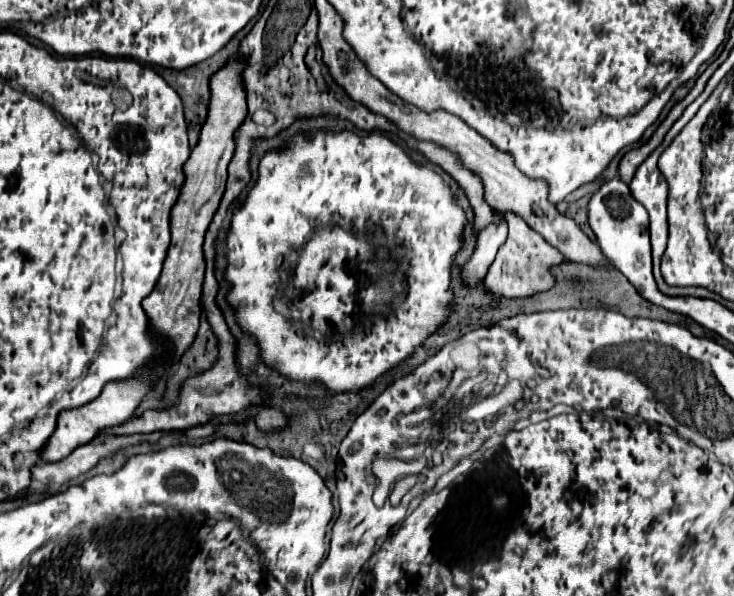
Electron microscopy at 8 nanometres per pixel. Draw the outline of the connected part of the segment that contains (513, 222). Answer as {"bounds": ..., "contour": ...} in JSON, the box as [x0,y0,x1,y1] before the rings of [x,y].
{"bounds":[484,214,564,298],"contour":[[[504,214],[508,220],[508,240],[506,244],[500,248],[496,260],[492,262],[492,266],[488,268],[488,274],[484,278],[484,286],[490,294],[496,296],[506,296],[506,298],[526,298],[532,296],[536,292],[548,290],[554,286],[554,278],[550,276],[548,268],[552,264],[558,264],[560,260],[564,260],[564,256],[552,248],[538,232],[534,232],[532,228],[528,228],[528,224],[516,216],[516,214]]]}

